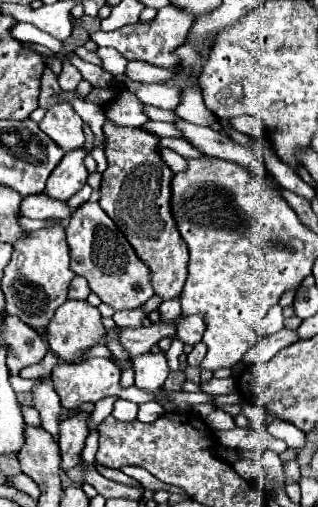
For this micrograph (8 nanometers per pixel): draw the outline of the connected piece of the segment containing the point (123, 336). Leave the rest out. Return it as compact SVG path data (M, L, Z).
M158 322L158 324L152 324L152 326L140 326L140 328L112 328L112 330L106 330L104 338L102 338L102 344L108 344L110 340L116 340L120 342L120 346L126 350L126 354L130 358L136 358L136 356L142 356L142 354L148 354L150 348L166 338L166 336L174 336L174 324L164 324L164 322Z

